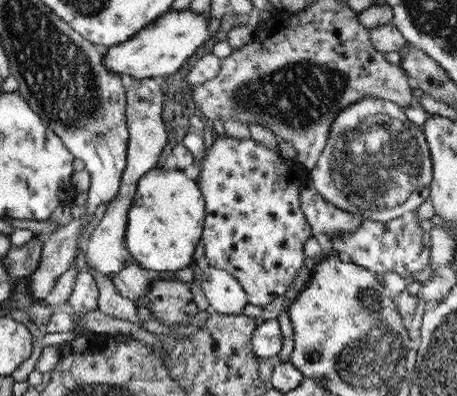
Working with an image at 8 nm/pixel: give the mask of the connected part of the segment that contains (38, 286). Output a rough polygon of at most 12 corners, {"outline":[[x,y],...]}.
{"outline":[[86,215],[44,240],[28,290],[45,300],[78,256]]}

